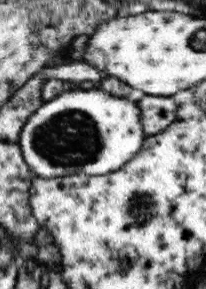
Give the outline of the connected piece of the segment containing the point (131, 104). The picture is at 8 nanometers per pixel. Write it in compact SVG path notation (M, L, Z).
M79 88L64 90L60 95L43 101L22 126L17 142L21 147L26 166L38 178L57 179L68 175L95 178L115 173L125 167L141 151L144 139L148 136L142 124L140 102L134 100L132 96L110 95L102 89L82 91Z

